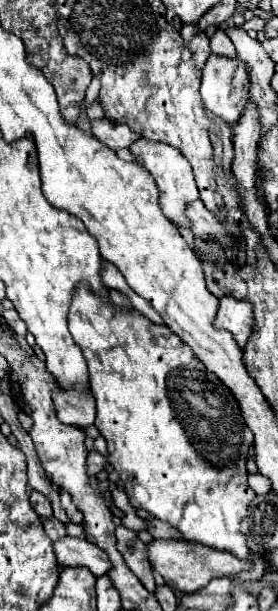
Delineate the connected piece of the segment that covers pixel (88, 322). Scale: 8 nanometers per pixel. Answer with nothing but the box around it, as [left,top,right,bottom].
[68,281,256,559]

